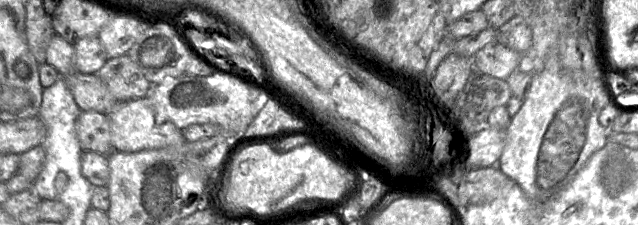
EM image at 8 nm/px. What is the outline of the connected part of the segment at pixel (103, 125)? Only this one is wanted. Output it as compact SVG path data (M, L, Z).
M81 111L75 122L75 129L83 151L108 156L114 152L108 115L95 111Z

